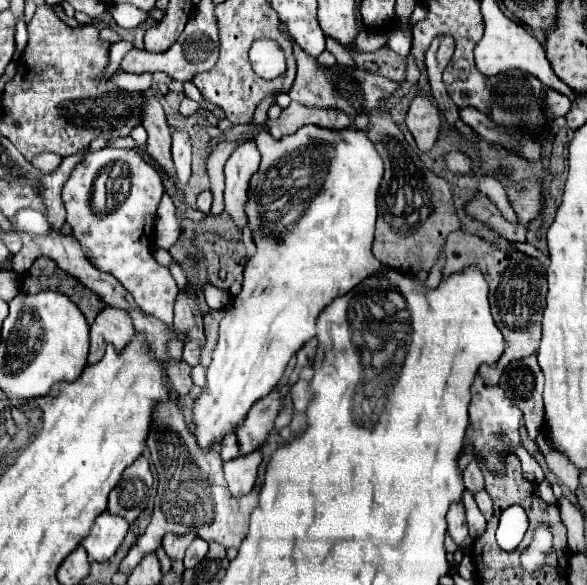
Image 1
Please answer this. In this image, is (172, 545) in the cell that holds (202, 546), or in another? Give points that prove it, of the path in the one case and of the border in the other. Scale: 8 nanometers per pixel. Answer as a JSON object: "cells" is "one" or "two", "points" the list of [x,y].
{"cells":"two","points":[[184,561],[185,552],[187,551],[187,548],[193,543],[193,540],[196,537]]}

